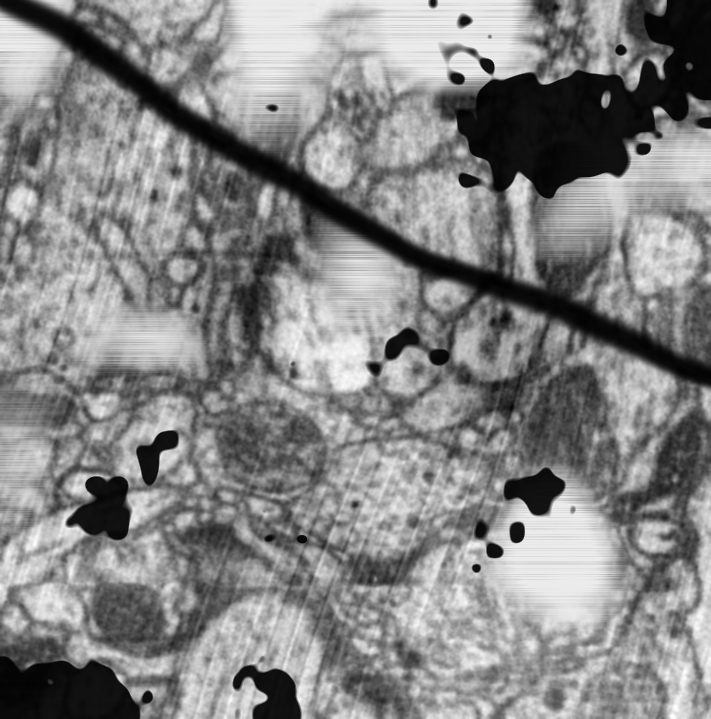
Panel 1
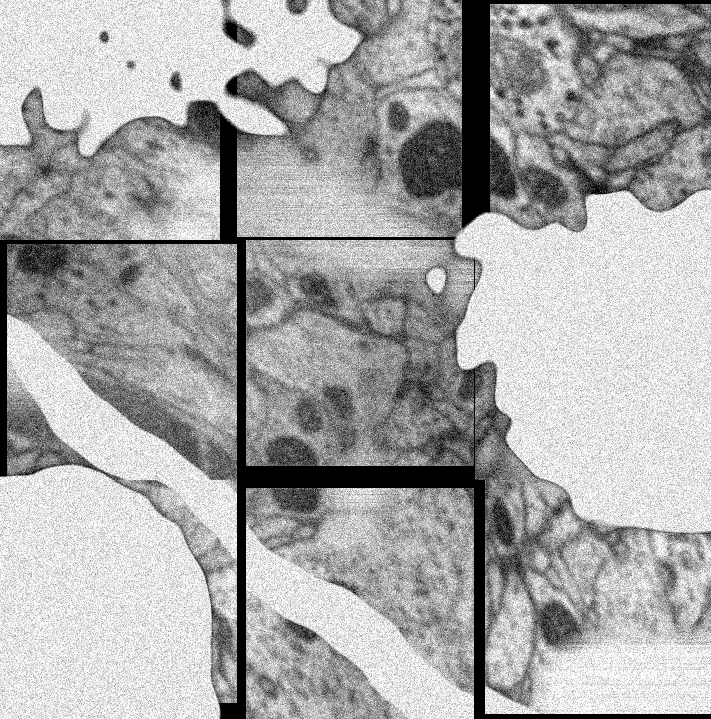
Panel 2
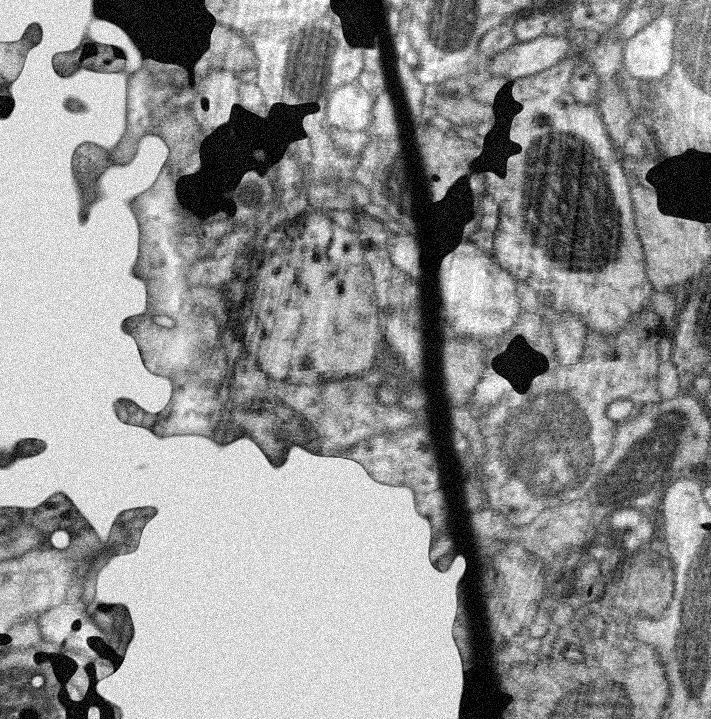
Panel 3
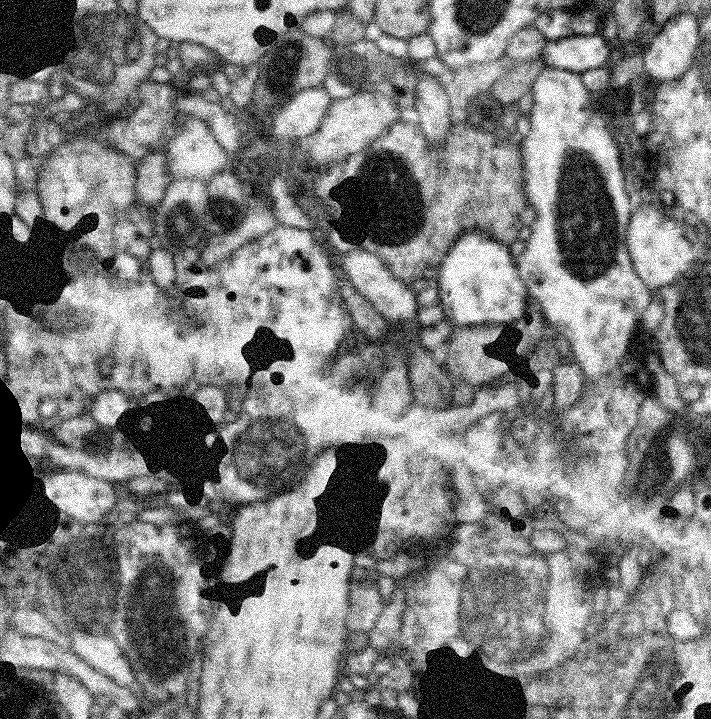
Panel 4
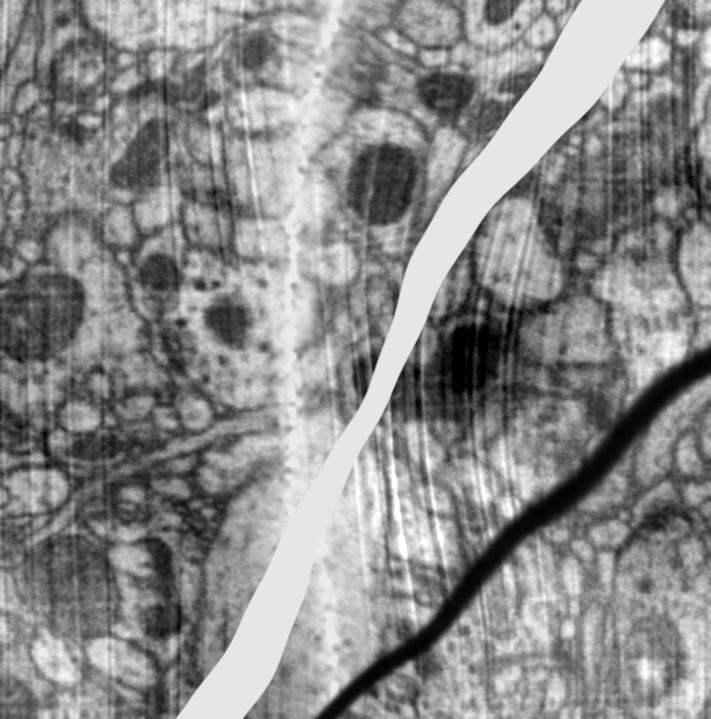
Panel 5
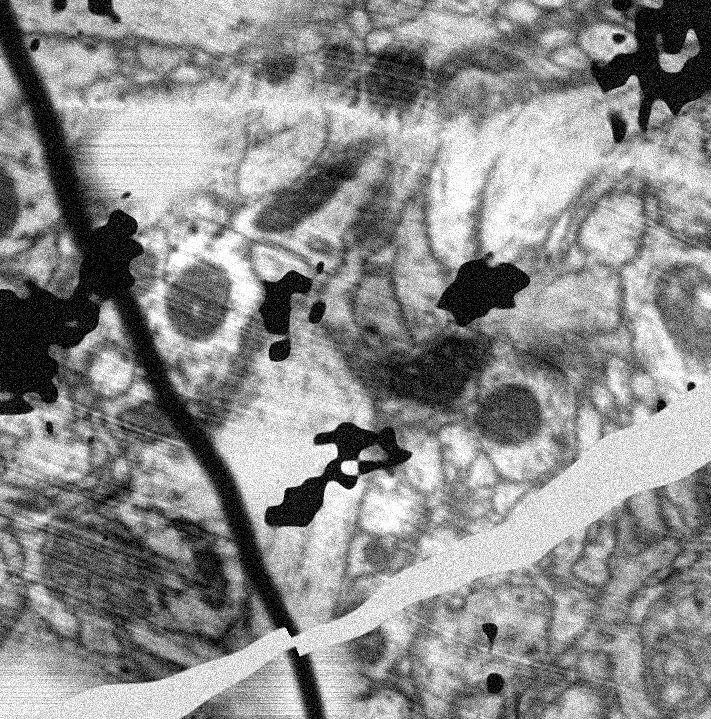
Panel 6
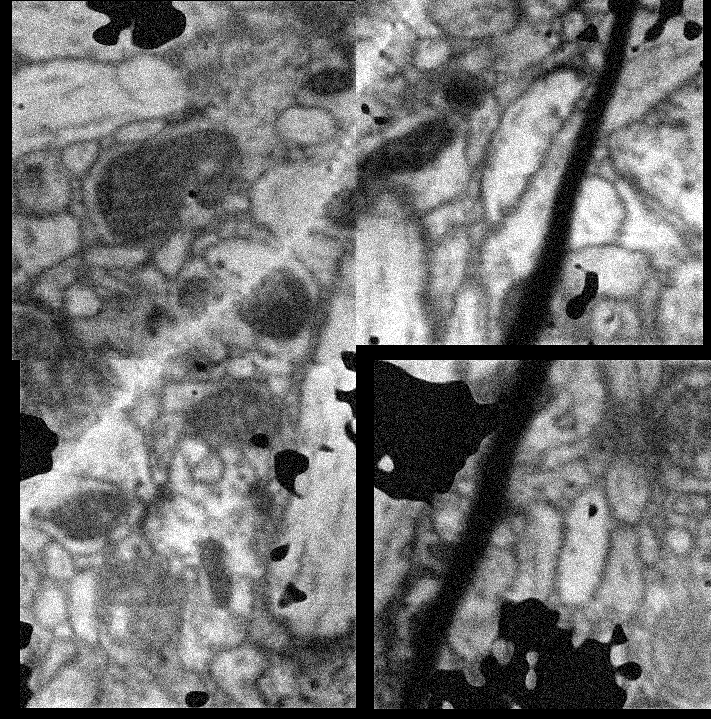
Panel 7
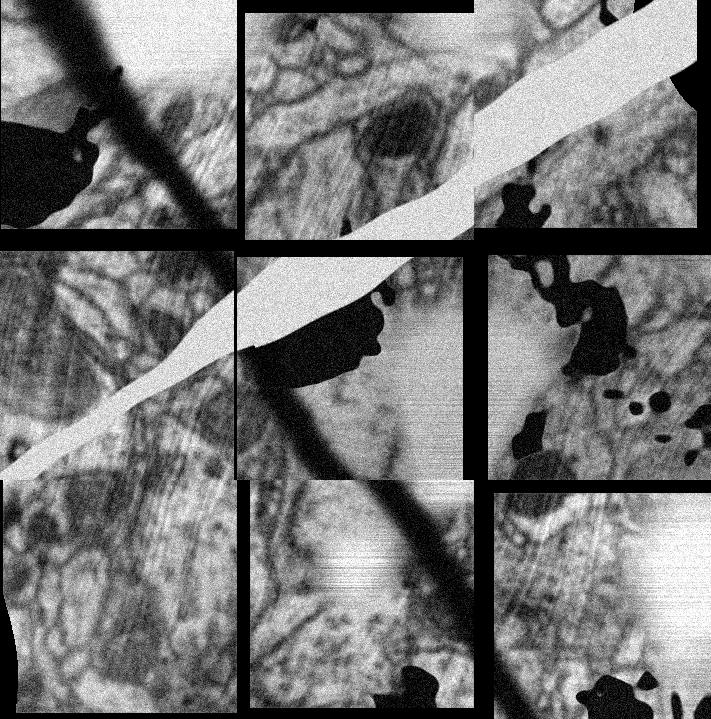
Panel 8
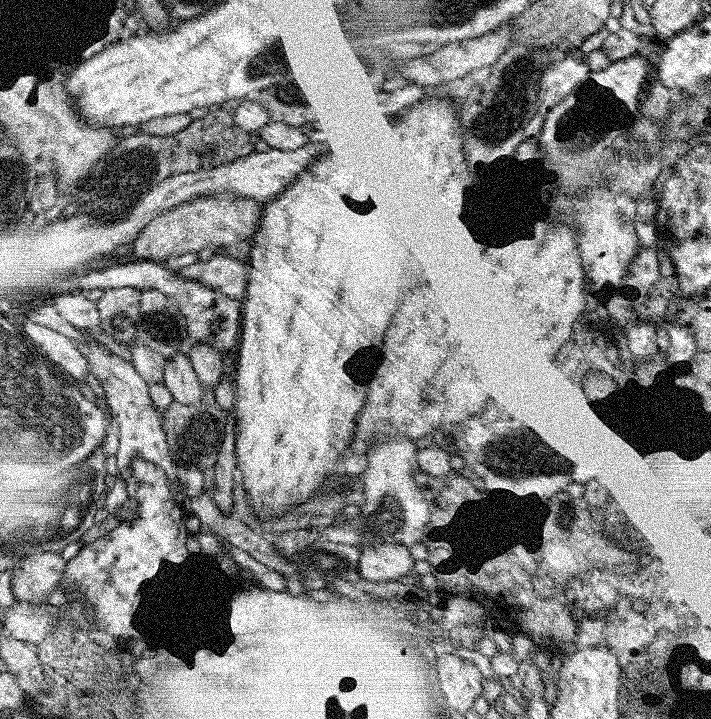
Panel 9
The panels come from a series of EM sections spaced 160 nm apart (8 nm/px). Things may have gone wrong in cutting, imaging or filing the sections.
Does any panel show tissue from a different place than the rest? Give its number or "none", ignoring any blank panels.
2

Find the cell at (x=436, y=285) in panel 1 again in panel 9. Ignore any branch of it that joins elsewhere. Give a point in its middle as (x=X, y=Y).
(x=219, y=271)

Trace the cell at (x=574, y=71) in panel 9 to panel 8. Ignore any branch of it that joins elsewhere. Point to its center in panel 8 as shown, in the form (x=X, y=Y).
(x=276, y=130)

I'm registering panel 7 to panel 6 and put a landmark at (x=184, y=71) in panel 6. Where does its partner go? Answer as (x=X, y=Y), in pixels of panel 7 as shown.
(x=222, y=90)

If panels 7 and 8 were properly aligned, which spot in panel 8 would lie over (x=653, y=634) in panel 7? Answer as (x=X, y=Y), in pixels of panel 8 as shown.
(x=665, y=678)

